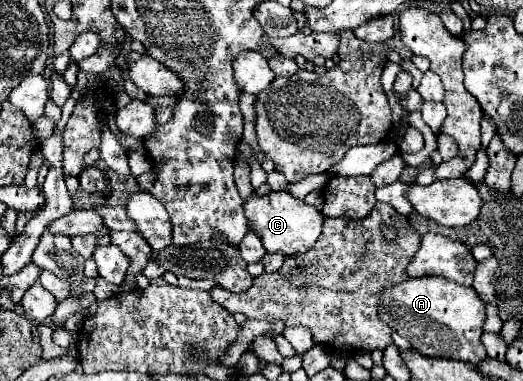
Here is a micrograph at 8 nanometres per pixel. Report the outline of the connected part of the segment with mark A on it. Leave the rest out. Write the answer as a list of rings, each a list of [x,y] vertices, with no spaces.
[[[408,278],[380,292],[380,320],[406,338],[412,348],[430,358],[450,358],[468,364],[478,364],[486,358],[482,344],[486,310],[474,288],[448,282],[446,278]]]

